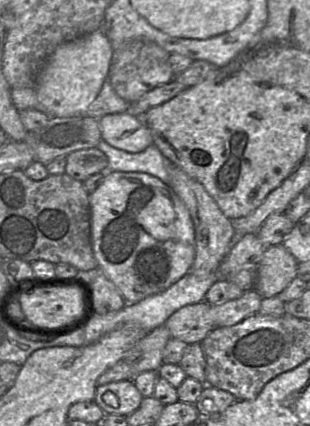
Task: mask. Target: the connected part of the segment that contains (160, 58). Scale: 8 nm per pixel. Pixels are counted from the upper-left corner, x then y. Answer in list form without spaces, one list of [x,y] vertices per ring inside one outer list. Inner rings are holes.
[[[127,40],[114,50],[109,68],[108,78],[115,92],[127,102],[134,102],[153,88],[165,84],[174,79],[175,73],[169,63],[169,56],[166,50],[157,44],[145,40]]]

